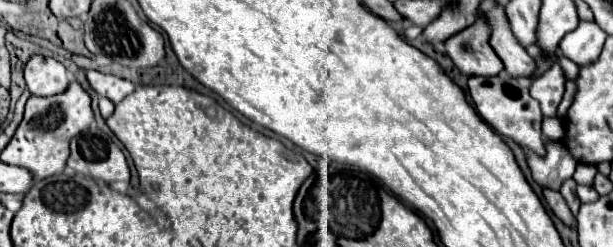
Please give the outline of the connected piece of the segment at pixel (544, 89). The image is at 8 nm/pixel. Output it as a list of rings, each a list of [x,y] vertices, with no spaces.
[[[557,59],[549,71],[545,71],[541,77],[533,81],[531,97],[541,103],[543,115],[555,115],[557,105],[561,103],[561,97],[565,93],[565,83],[567,83],[567,77]]]

